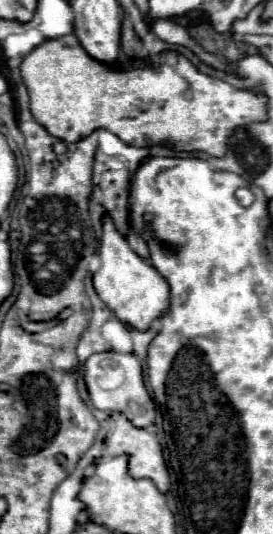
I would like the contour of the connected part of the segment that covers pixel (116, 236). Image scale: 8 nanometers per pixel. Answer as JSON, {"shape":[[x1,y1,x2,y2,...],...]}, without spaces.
{"shape":[[102,215,102,239,100,239,102,265,94,273,94,289,100,299,112,309,112,313,128,327,148,329,150,323,168,311,170,295,166,279,142,257,138,257,124,235,116,229,110,215]]}

